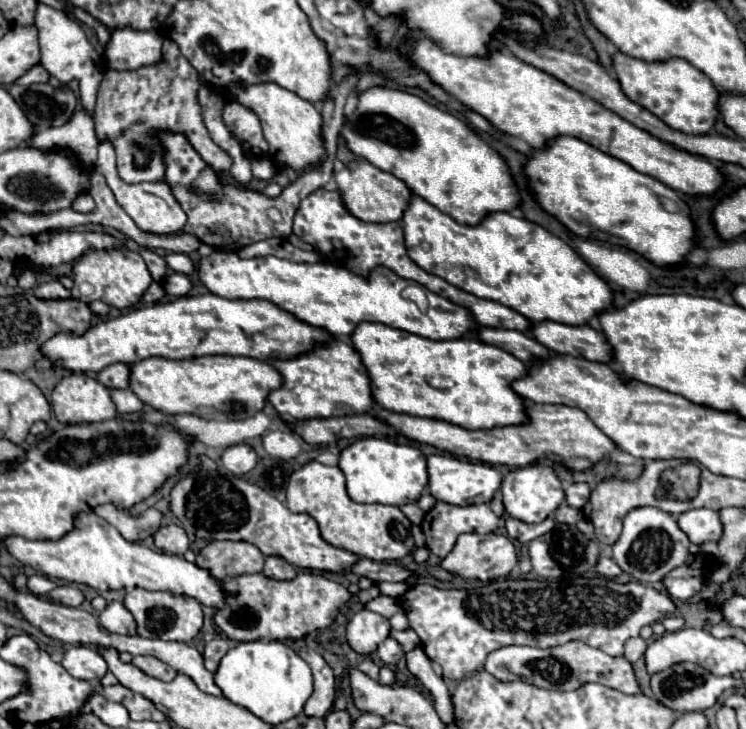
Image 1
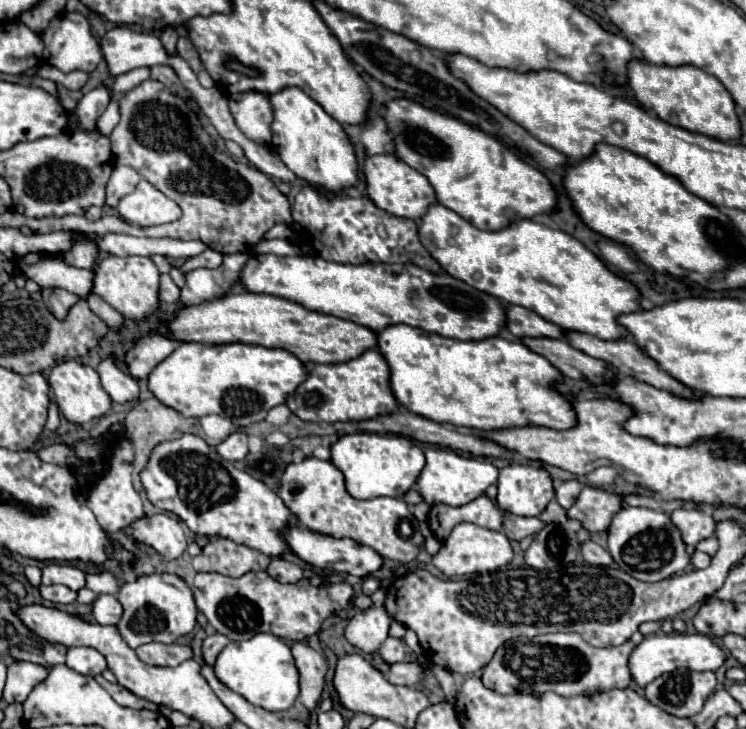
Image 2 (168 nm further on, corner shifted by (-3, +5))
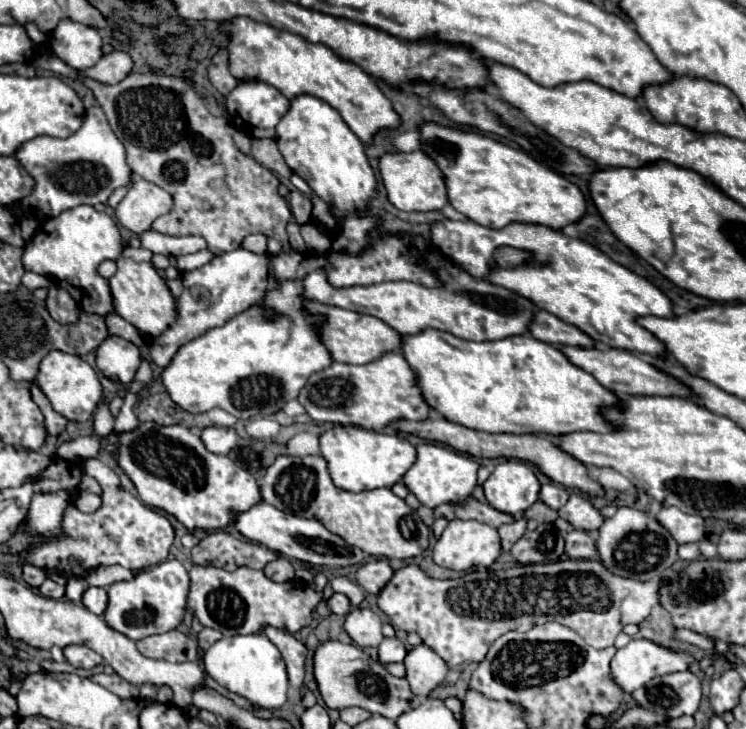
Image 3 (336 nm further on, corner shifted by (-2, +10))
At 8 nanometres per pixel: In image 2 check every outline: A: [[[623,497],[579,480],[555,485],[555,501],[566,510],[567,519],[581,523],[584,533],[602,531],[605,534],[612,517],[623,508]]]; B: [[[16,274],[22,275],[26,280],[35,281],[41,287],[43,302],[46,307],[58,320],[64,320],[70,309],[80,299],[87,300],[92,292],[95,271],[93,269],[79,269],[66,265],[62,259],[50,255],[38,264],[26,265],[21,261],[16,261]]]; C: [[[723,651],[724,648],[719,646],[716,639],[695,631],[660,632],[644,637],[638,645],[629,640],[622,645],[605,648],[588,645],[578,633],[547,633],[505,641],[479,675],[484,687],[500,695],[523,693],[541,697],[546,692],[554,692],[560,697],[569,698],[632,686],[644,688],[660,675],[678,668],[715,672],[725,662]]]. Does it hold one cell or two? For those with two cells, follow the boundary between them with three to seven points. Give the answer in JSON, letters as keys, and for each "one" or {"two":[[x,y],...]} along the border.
{"A":{"two":[[584,483],[577,497],[567,510]]},"B":{"two":[[41,288],[63,288],[81,297]]},"C":{"two":[[635,645],[627,657],[627,669],[633,685]]}}

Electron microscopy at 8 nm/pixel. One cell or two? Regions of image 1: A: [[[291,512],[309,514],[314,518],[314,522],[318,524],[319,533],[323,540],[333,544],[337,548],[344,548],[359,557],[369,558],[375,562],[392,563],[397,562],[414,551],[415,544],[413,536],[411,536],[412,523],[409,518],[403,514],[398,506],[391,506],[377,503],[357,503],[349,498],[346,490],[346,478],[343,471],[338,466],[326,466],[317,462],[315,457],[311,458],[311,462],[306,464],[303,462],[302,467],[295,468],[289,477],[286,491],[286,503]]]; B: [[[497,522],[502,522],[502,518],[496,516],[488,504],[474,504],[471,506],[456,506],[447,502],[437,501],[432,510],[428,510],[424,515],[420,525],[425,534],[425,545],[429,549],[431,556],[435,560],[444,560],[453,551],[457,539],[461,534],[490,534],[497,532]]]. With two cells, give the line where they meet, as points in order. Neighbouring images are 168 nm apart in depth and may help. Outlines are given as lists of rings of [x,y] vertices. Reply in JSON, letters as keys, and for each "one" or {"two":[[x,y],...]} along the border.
{"A":"one","B":"one"}

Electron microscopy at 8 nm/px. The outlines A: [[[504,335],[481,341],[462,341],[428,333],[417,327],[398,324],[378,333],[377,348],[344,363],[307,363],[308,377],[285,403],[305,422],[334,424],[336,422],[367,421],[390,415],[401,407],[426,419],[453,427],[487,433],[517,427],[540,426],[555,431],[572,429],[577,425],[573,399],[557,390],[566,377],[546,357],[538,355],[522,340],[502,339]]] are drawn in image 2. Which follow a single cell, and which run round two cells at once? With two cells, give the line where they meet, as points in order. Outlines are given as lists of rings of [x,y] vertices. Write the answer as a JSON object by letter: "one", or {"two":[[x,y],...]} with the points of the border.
{"A":{"two":[[377,347],[389,367],[389,380],[393,395],[402,406]]}}

